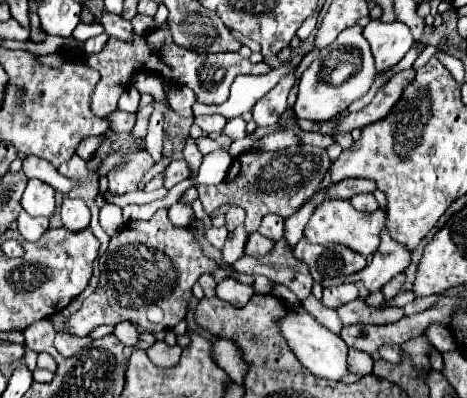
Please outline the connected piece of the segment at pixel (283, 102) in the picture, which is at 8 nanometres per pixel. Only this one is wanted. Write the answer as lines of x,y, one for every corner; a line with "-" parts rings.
291,72
285,76
273,90
269,90
255,106
253,106
253,120
259,128
263,126
275,126
281,114
287,108
287,94
295,82
295,74

